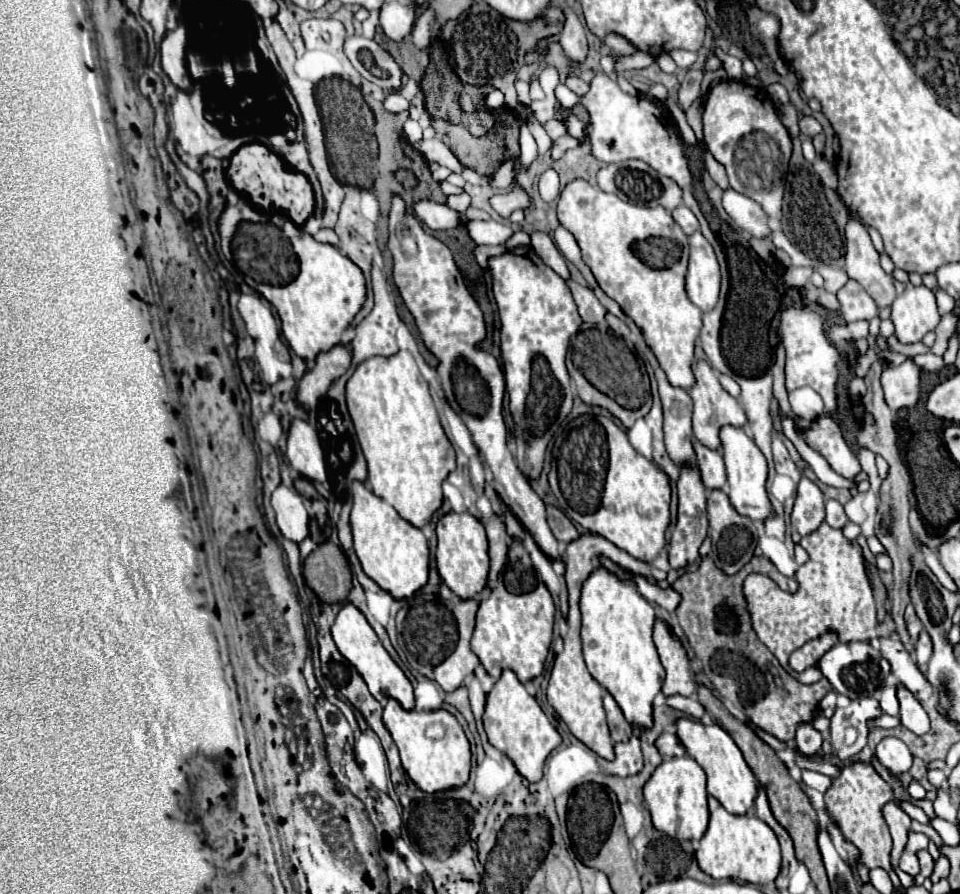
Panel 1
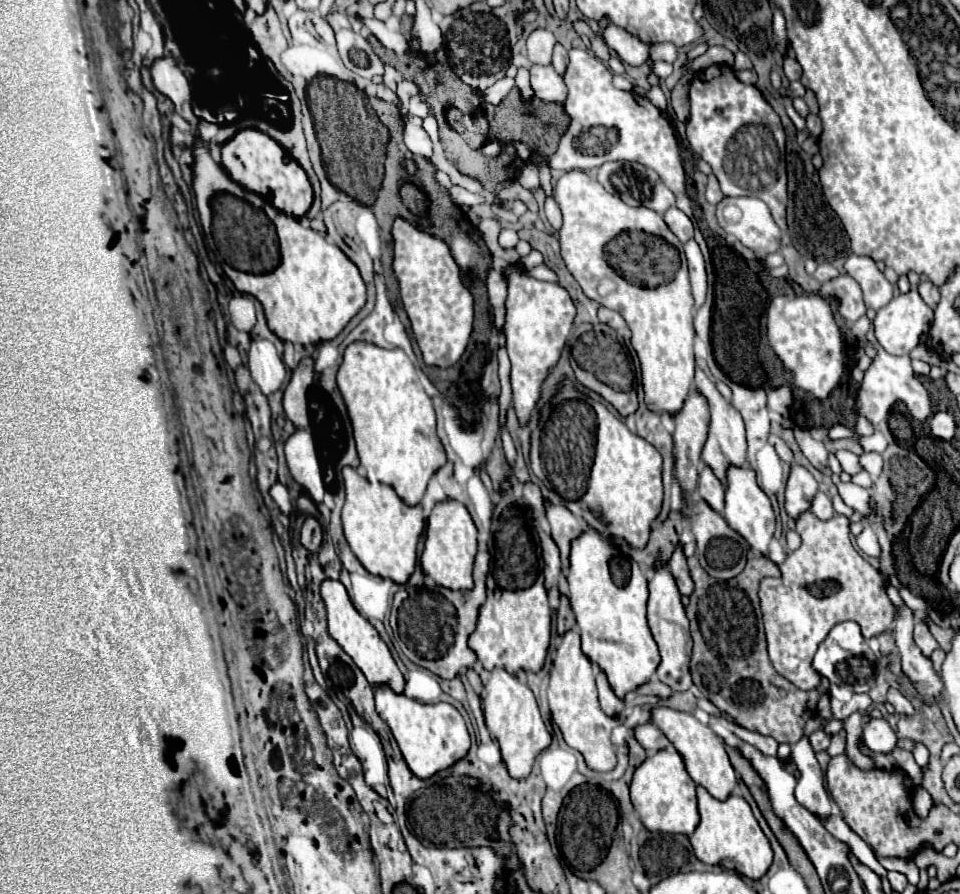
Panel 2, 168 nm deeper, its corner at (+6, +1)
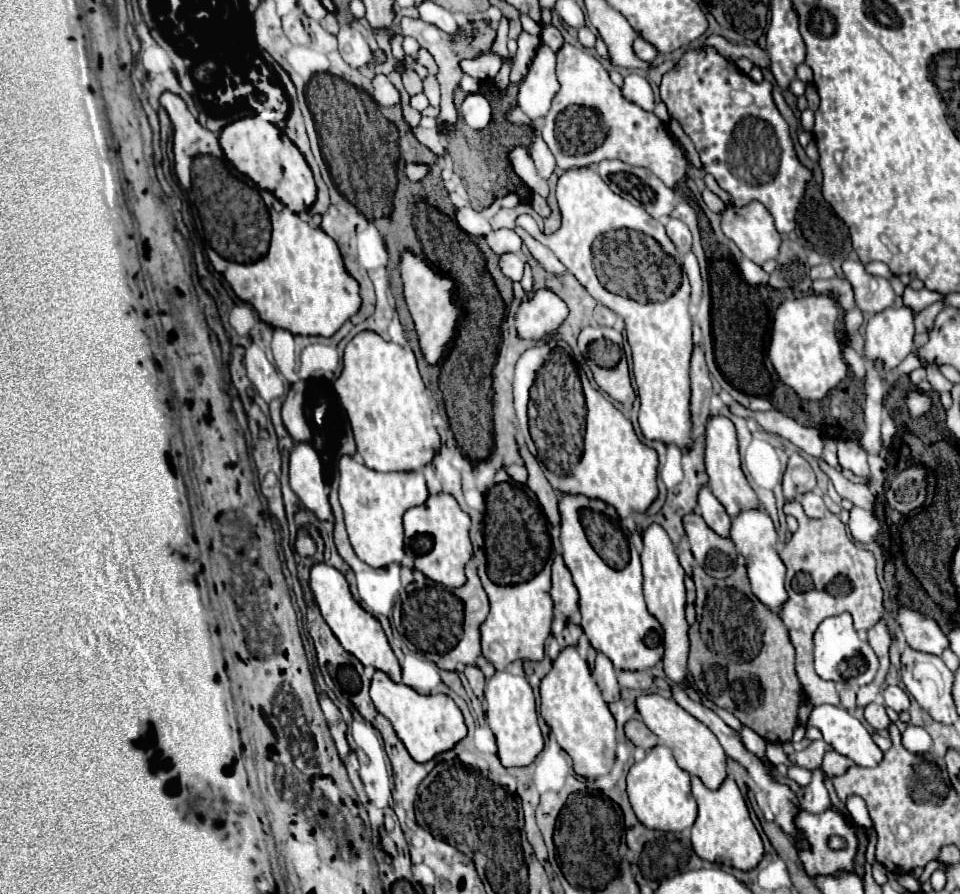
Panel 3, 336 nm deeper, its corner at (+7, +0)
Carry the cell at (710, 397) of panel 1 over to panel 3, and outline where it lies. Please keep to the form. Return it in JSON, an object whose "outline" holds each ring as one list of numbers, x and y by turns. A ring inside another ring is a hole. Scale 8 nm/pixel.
{"outline":[[710,415,706,425,706,449,704,449,704,461,706,461,706,473,708,473,708,485,716,499,726,507,728,515,734,517,740,509,754,509,760,507,760,501,750,487,742,467,740,467,740,455,738,455,738,435,734,423,724,415]]}

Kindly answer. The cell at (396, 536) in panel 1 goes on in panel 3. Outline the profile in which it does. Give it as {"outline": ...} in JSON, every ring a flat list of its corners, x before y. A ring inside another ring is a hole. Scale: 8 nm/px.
{"outline":[[344,455,340,459,340,505,344,509,344,523,350,537,350,545,360,561,366,565,380,569,392,563,400,563,404,559,404,529,402,517,410,507,418,507,428,499,428,489,424,483,422,471,416,473,378,473,368,469,366,465,356,463,352,457]]}

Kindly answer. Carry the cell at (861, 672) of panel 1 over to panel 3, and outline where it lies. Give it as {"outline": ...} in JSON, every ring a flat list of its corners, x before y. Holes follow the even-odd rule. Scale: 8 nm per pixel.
{"outline":[[850,613,828,617,816,629,816,633,814,633,814,669,822,679,834,681,834,683,846,683,864,673,870,675,868,681,874,679,876,669,878,669,878,659,872,651,872,647,866,641,858,639]]}

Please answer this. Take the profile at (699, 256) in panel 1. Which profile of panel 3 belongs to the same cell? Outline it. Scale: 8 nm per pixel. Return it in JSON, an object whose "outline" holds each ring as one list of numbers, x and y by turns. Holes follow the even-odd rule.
{"outline":[[692,251,684,255,684,271,686,271,690,285,692,285,692,303,698,305,700,297,702,297,702,279,700,279,700,267,698,267,696,255]]}

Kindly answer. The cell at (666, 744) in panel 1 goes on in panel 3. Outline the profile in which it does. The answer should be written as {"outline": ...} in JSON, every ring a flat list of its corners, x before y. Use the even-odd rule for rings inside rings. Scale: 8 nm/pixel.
{"outline":[[630,719,626,725,624,725,624,731,626,731,626,737,636,745,636,747,642,747,644,751,650,751,652,747,658,745,658,737,644,725,644,721,640,719]]}

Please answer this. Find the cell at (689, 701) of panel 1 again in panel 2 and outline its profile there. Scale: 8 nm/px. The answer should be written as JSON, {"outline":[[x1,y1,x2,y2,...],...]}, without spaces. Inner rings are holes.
{"outline":[[653,676,649,682,637,686,635,692,645,694,645,696,659,696,659,698,669,698,671,696,671,688,667,684,663,684,657,676]]}

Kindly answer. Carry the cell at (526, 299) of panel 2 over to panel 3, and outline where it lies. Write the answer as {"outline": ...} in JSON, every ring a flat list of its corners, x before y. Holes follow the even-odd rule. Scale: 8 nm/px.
{"outline":[[536,289,520,301,520,307,514,315,516,333,520,339,534,343,546,343,562,321,568,317,566,303,552,293,550,289]]}

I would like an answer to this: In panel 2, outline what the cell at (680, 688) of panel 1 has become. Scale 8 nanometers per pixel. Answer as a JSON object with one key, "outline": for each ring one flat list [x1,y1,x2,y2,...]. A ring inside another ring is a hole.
{"outline":[[659,564,649,580,649,604,647,604,647,620,649,628,653,632,653,638,661,652,661,664,657,668,657,676,661,682,665,682,671,690,683,692,691,688,691,672,689,672,689,660,691,660,691,634,689,634,689,620,685,616,685,608,681,604,681,592,675,584,673,574,669,572,667,564]]}

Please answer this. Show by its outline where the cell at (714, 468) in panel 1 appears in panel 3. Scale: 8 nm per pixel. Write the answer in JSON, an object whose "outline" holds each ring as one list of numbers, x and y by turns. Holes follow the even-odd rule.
{"outline":[[704,485,698,493,698,507,700,507,700,513,702,513,704,521,708,523,708,527,714,529,718,535,726,537,728,529,730,529,730,515,726,513,724,505,720,505,720,501,714,497,714,493,710,491,708,485]]}

